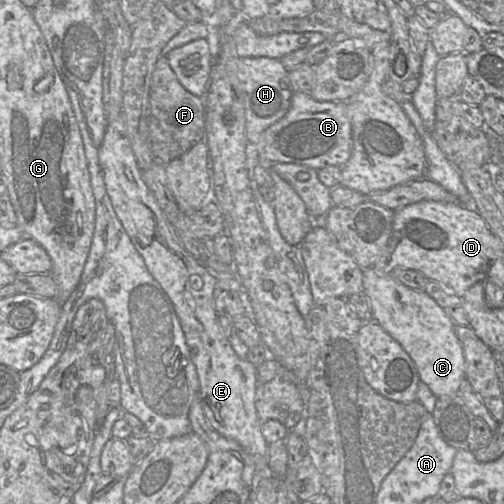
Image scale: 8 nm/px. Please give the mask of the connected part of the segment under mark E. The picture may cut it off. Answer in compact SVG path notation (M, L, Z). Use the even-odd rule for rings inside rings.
M123 116L107 124L99 148L99 164L107 195L118 219L148 271L173 304L197 369L199 396L209 423L224 437L238 442L255 459L258 474L272 475L268 467L268 443L263 437L262 422L255 407L259 385L257 367L236 354L219 324L213 304L214 289L228 290L231 297L240 298L243 289L241 282L237 278L215 278L174 239L157 200L143 180L126 134Z

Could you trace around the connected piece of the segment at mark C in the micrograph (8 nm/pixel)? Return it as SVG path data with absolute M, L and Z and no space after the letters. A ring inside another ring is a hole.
M372 267L363 270L363 293L370 301L373 320L402 346L415 363L420 381L426 384L437 398L458 395L460 385L465 379L465 358L455 332L455 322L425 291L410 288L391 274L379 274Z

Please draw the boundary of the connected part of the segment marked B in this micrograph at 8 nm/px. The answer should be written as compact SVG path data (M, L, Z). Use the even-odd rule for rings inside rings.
M293 92L287 114L270 125L257 145L246 147L249 177L254 180L254 167L258 164L269 169L278 162L303 165L314 170L327 166L343 167L350 158L352 122L346 101L319 101L308 92Z

